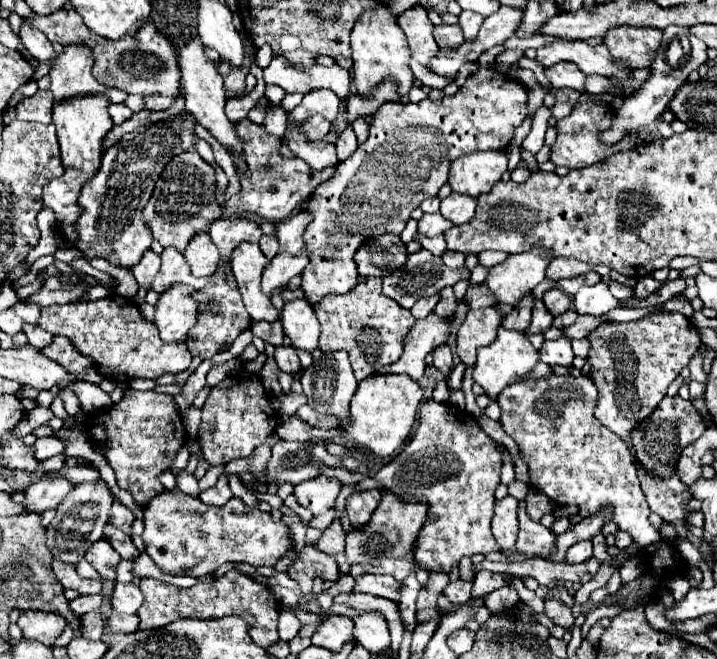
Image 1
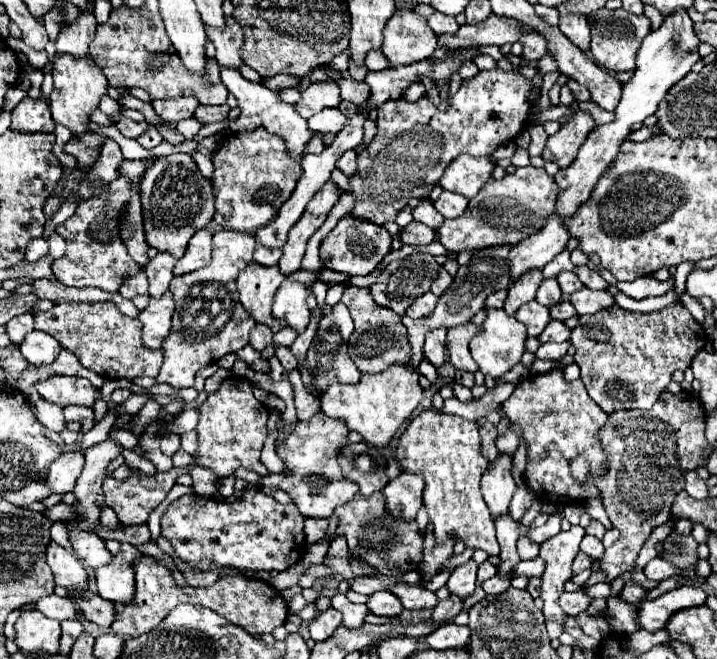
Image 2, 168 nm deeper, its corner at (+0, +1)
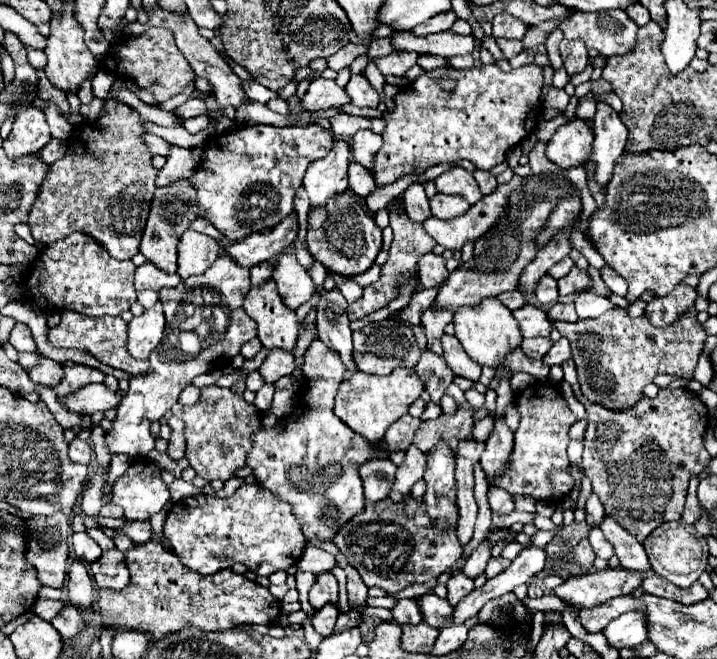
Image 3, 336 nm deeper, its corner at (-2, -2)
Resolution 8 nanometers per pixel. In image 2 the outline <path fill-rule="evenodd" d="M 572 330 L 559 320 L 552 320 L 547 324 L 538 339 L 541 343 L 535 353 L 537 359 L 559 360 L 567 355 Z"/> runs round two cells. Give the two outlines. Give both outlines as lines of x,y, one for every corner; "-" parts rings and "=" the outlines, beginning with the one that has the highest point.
552,320
547,324
541,335
538,336
540,343
546,341
564,342
570,341
572,330
559,320
=
546,341
539,346
539,349
537,349
535,355
537,359
559,360
561,357
564,357
564,355
567,355
567,351
570,347
569,345
572,345
570,341

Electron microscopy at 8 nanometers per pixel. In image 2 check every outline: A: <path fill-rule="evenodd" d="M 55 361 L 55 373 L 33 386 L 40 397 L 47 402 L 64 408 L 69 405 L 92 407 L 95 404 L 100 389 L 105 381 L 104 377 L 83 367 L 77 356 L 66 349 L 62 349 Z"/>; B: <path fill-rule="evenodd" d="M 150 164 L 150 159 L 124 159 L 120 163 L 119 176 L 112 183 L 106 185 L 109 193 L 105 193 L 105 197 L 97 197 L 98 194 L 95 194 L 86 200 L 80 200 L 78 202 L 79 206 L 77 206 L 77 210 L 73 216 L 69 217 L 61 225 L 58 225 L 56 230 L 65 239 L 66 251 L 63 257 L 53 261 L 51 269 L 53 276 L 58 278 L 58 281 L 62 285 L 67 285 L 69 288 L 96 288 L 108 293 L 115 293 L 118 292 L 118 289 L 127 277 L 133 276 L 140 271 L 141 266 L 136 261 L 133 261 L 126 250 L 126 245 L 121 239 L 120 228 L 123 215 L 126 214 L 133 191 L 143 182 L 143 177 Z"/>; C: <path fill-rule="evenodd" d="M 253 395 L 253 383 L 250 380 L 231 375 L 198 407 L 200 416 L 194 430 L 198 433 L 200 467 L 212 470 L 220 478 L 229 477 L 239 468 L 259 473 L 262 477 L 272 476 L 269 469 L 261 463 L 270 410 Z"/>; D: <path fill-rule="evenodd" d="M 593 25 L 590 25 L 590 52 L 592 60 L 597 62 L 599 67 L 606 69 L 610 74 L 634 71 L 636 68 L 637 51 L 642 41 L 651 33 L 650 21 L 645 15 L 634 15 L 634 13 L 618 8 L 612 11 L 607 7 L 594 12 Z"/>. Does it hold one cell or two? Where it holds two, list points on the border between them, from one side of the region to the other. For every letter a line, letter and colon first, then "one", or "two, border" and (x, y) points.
A: two, border (63, 376), (75, 375), (85, 377), (98, 390)
B: one
C: one
D: one

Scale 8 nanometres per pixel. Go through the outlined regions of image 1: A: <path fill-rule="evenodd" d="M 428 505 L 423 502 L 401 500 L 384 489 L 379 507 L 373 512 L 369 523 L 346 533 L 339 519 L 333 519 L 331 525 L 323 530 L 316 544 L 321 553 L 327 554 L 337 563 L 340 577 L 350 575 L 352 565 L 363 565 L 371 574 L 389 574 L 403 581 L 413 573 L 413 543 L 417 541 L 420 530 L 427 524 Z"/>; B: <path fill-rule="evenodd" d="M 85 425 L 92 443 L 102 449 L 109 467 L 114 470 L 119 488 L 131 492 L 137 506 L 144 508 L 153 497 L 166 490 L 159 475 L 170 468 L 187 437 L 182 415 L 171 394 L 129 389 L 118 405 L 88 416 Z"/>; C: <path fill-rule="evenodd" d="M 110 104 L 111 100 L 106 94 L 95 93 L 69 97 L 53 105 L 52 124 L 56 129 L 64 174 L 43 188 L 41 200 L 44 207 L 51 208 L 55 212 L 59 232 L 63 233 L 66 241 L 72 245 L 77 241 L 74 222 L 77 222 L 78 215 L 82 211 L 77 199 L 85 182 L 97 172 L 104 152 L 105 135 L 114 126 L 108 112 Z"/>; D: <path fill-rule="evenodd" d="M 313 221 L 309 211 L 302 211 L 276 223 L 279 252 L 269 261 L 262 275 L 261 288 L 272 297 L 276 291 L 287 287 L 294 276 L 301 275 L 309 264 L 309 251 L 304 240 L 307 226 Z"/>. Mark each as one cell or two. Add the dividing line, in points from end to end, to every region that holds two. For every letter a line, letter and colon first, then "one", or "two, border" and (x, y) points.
A: two, border (346, 533), (345, 557), (352, 564)
B: one
C: one
D: one

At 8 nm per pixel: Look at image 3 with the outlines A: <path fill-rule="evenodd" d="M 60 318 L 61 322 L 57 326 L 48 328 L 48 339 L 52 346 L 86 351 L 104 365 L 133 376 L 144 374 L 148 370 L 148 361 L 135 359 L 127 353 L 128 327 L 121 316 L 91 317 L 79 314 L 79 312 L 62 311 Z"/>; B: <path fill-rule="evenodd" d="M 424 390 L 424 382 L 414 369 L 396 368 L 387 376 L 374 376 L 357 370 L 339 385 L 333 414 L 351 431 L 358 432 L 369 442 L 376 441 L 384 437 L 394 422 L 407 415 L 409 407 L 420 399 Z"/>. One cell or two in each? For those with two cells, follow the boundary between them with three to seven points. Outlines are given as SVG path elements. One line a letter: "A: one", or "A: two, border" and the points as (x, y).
A: one
B: one

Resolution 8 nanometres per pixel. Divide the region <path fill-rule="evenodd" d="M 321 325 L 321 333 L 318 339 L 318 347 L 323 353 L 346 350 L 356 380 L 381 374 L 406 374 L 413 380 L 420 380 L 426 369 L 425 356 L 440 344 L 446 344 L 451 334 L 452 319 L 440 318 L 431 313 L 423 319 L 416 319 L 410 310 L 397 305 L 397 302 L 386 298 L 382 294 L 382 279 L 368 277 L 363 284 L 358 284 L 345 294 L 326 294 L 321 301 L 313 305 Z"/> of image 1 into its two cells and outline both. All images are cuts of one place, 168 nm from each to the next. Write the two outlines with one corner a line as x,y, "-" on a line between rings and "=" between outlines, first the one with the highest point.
368,277
363,284
358,284
345,294
326,294
321,301
313,305
314,313
317,314
321,325
321,333
318,339
318,347
323,353
346,350
356,380
380,373
388,365
393,365
403,355
405,336
416,322
410,310
397,305
397,302
386,298
382,294
382,279
=
434,313
416,319
405,336
403,355
380,373
406,374
413,380
420,380
426,369
425,356
440,344
446,344
451,334
451,323
452,319
440,318

